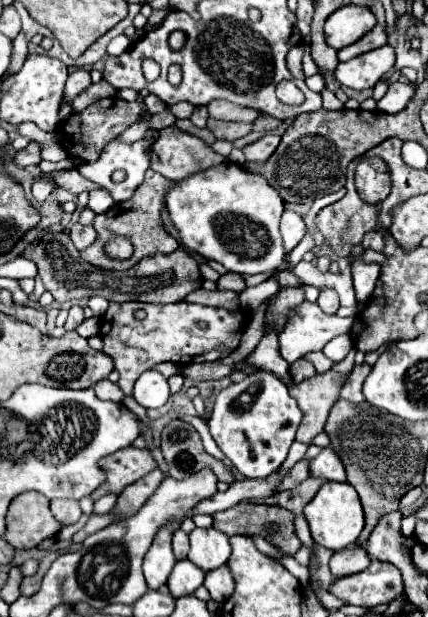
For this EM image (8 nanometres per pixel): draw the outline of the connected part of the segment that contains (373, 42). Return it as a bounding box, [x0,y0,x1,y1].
[337,25,387,61]

